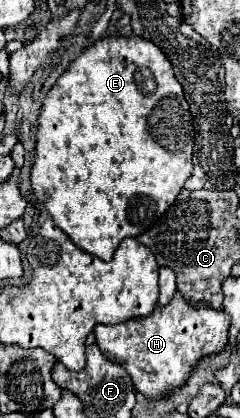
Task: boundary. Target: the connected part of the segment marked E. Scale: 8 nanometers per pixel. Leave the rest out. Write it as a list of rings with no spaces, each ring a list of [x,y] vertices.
[[[104,36],[68,66],[44,98],[32,190],[78,248],[108,262],[124,238],[150,230],[176,200],[192,174],[192,150],[194,126],[188,102],[164,52],[138,36]]]

